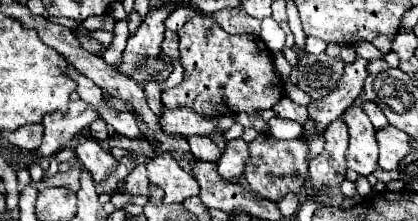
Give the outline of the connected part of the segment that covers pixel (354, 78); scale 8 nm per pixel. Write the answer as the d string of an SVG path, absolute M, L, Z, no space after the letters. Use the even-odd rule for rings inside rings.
M356 56L356 60L344 68L344 76L338 82L336 90L330 92L324 98L314 100L308 106L308 114L316 120L316 126L318 126L320 132L324 132L324 128L332 120L340 118L340 114L350 104L354 104L354 100L362 92L362 86L364 86L366 76L368 76L368 60L362 58L362 56Z

